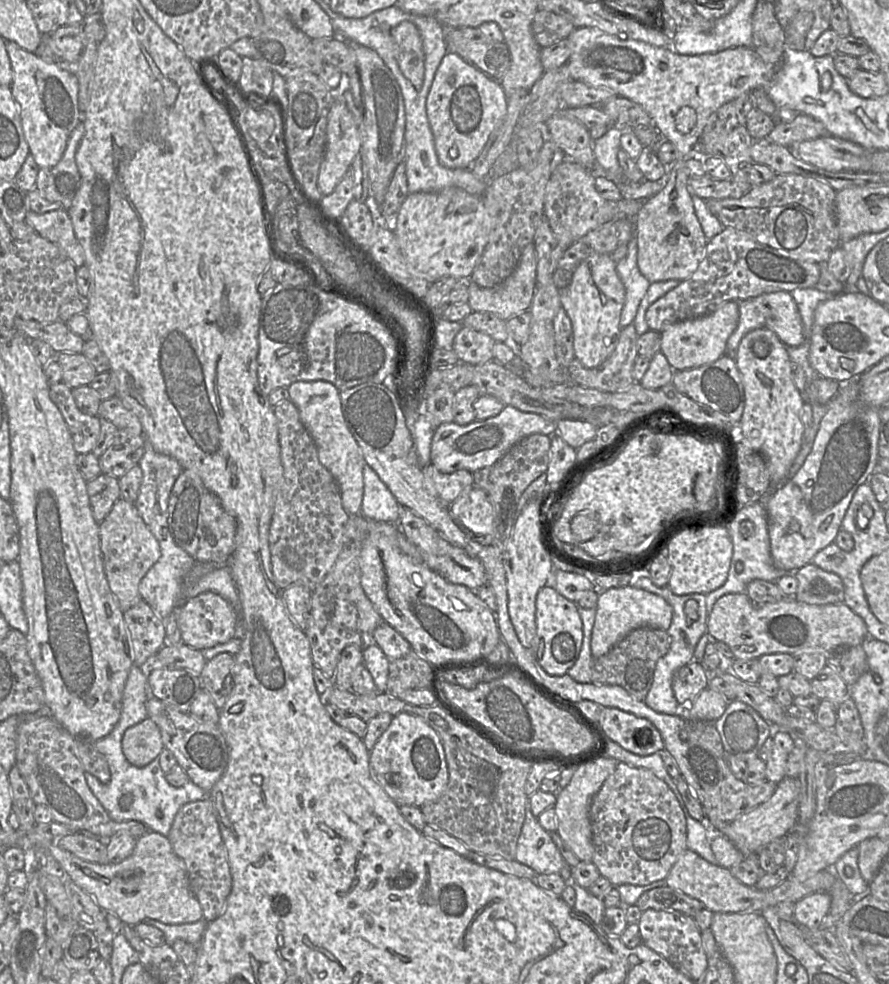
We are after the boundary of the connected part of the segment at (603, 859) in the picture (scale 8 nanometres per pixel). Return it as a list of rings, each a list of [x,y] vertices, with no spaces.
[[[619,762],[592,799],[589,817],[592,829],[593,862],[612,886],[645,886],[665,879],[679,856],[687,850],[687,816],[669,787],[650,770]]]

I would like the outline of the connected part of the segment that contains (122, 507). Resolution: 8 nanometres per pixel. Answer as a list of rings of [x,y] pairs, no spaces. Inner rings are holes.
[[[118,499],[107,517],[99,523],[104,571],[111,591],[124,611],[142,600],[139,584],[161,556],[160,545],[138,513],[134,503]]]

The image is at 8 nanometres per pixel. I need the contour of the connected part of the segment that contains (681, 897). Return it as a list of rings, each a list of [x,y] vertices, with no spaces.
[[[669,886],[644,892],[635,905],[642,912],[648,909],[670,910],[678,911],[690,917],[694,917],[703,908],[700,900]]]

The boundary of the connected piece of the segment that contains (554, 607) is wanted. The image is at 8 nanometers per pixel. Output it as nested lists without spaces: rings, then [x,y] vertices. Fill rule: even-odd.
[[[542,587],[536,597],[536,635],[532,651],[539,665],[549,675],[563,676],[577,661],[583,642],[583,624],[578,605],[555,588]]]

